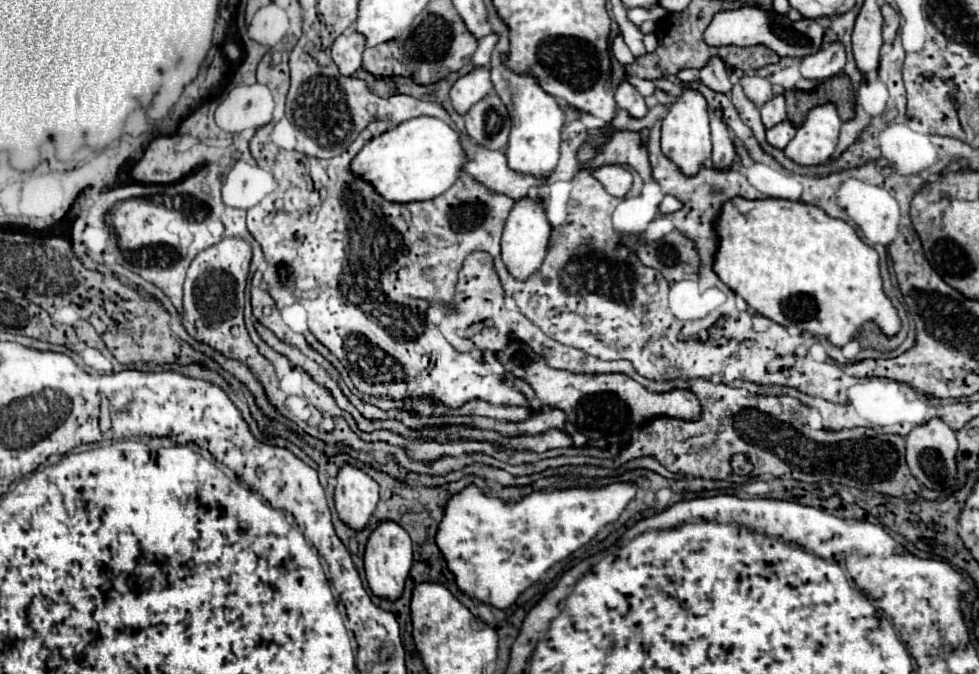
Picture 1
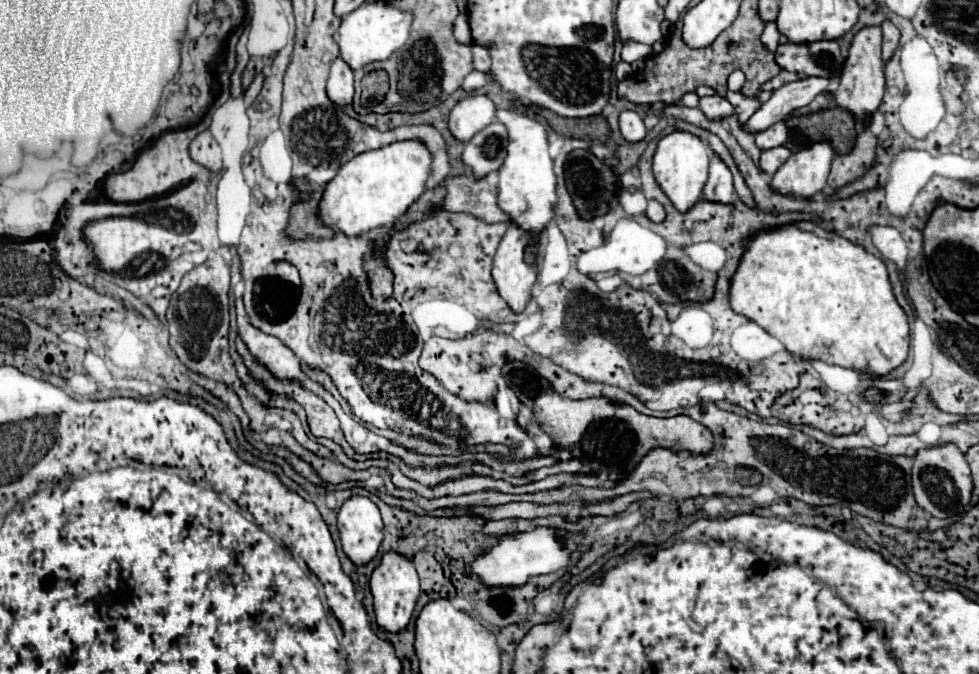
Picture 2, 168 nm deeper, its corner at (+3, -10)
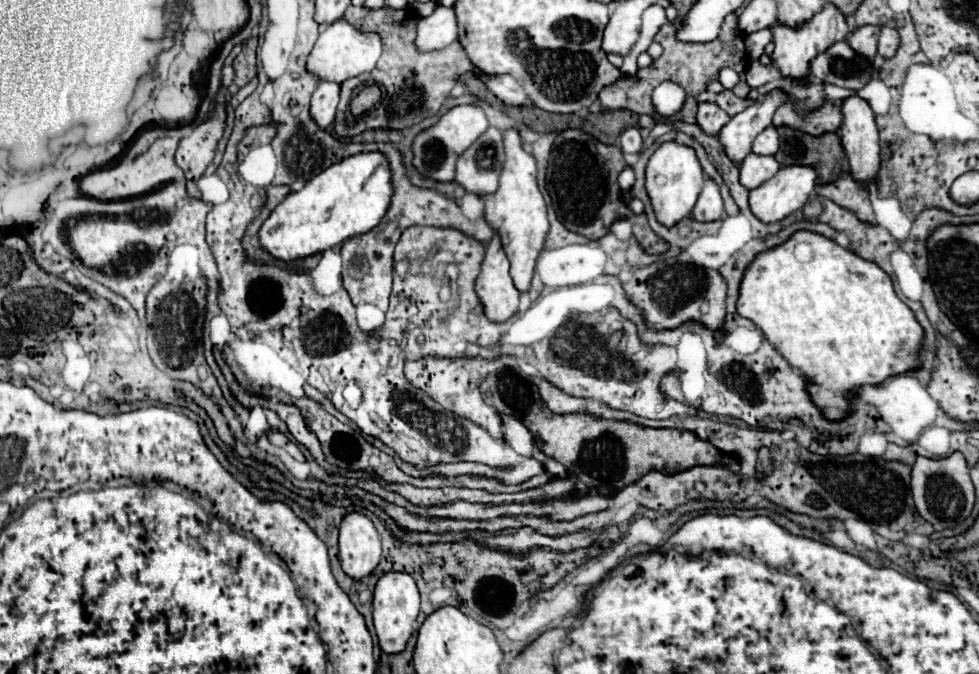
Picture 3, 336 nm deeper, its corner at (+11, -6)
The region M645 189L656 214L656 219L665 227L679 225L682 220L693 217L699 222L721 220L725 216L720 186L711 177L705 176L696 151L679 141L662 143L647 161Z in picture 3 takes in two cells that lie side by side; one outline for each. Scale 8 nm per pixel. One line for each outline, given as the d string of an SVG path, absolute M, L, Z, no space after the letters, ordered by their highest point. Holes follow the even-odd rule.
M675 140L662 143L649 157L645 167L645 178L645 189L650 196L655 217L662 225L670 228L691 216L703 187L705 173L696 151Z
M705 176L700 196L693 207L691 217L699 222L721 220L725 216L720 186L711 177Z

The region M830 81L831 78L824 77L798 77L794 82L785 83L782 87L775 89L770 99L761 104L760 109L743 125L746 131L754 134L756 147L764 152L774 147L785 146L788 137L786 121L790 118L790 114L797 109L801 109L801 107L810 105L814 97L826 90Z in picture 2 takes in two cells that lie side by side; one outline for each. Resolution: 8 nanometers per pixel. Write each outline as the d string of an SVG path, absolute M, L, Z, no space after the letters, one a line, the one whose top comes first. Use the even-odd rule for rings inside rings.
M798 77L791 83L785 83L775 89L766 103L743 125L746 131L756 134L772 127L778 121L787 121L790 114L801 107L810 105L818 94L823 93L831 78Z
M778 121L772 127L754 134L756 147L764 152L774 147L785 146L788 137L786 121Z

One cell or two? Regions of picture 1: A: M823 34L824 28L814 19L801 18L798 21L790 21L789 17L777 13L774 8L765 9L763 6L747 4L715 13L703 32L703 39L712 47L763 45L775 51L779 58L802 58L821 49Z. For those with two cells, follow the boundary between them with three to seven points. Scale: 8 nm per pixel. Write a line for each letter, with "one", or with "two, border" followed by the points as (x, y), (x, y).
A: one

